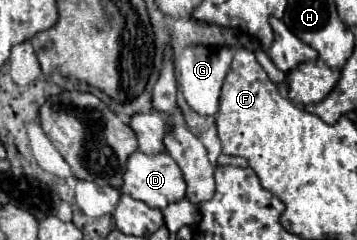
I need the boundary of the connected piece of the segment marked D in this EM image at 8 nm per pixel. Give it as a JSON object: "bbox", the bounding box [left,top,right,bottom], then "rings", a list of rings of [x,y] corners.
{"bbox":[120,152,186,210],"rings":[[[134,152],[128,162],[126,162],[126,172],[124,172],[124,184],[120,188],[124,194],[142,200],[144,204],[152,208],[164,210],[170,202],[176,202],[178,198],[184,198],[186,184],[182,182],[182,174],[178,174],[176,162],[166,154],[144,154],[144,152]]]}

